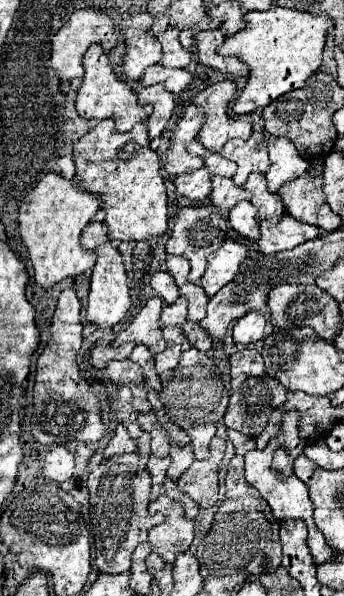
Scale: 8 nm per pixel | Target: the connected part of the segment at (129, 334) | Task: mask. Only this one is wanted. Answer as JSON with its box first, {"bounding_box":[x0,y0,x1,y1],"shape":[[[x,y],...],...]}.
{"bounding_box":[120,297,166,353],"shape":[[[150,297],[148,303],[140,309],[140,313],[132,319],[132,323],[120,333],[120,341],[144,343],[152,349],[152,353],[160,353],[166,347],[160,329],[160,313],[162,313],[162,299]]]}

